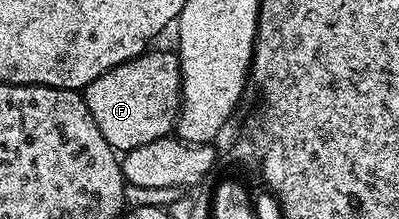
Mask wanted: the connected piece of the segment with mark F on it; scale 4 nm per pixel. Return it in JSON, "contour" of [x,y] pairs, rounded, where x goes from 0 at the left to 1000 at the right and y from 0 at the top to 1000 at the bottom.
{"contour":[[[371,233],[233,361],[206,429],[223,489],[223,525],[233,525],[233,562],[253,580],[253,616],[263,616],[281,680],[316,689],[383,653],[383,635],[416,626],[436,594],[456,397],[446,256],[436,237]]]}

